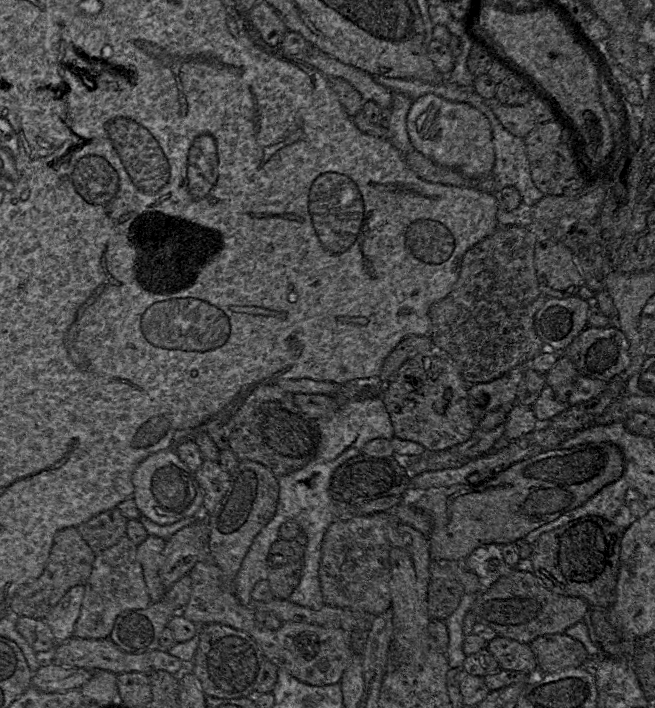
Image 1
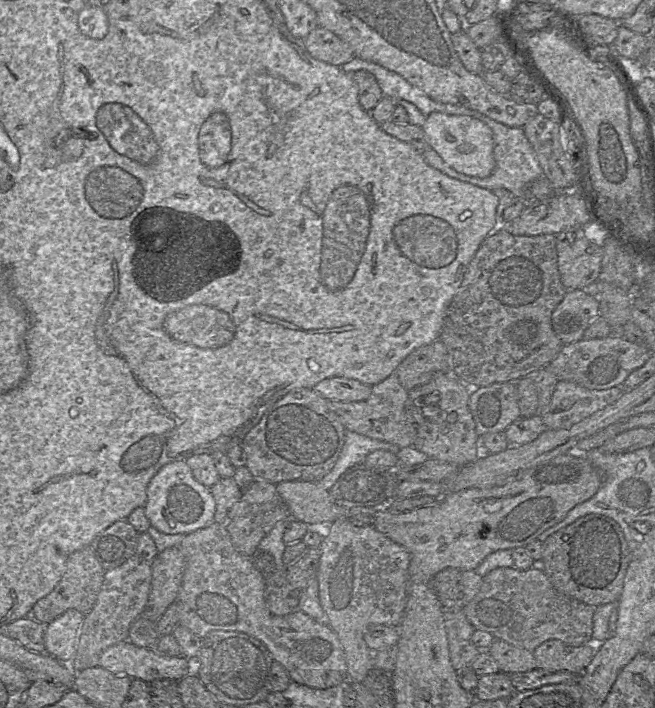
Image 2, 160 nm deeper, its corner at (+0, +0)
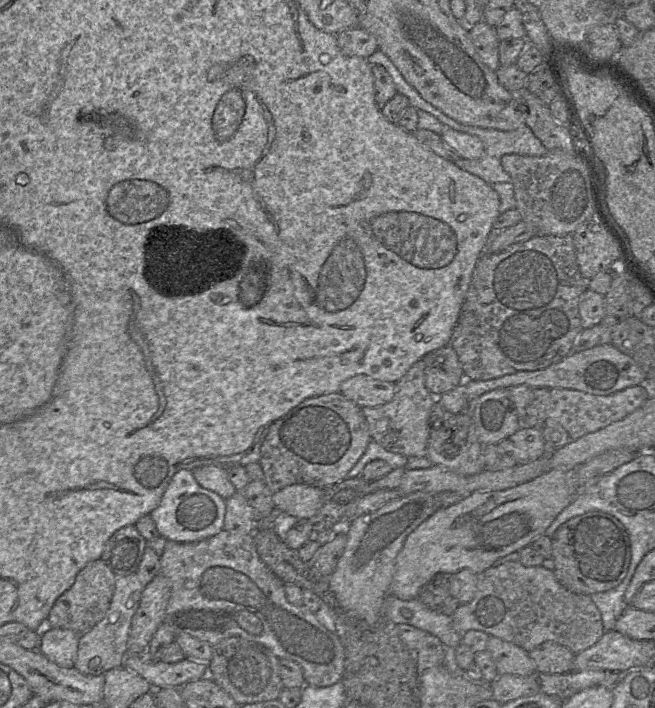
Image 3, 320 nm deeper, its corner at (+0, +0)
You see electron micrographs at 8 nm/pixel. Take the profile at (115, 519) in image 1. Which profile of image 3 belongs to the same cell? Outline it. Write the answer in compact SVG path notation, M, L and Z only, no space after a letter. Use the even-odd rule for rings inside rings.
M134 525L118 529L106 542L101 559L116 576L136 573L143 557L147 540Z

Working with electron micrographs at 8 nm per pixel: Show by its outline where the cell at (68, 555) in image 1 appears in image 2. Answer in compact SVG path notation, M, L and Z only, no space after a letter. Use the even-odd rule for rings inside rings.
M90 547L73 552L66 561L65 572L61 580L48 595L34 604L29 616L41 624L47 625L69 609L78 610L86 615L96 603L105 572Z

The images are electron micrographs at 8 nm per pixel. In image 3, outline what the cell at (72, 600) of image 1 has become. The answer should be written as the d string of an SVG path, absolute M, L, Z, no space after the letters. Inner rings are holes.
M44 627L39 651L50 661L64 668L74 667L80 636L72 630Z

